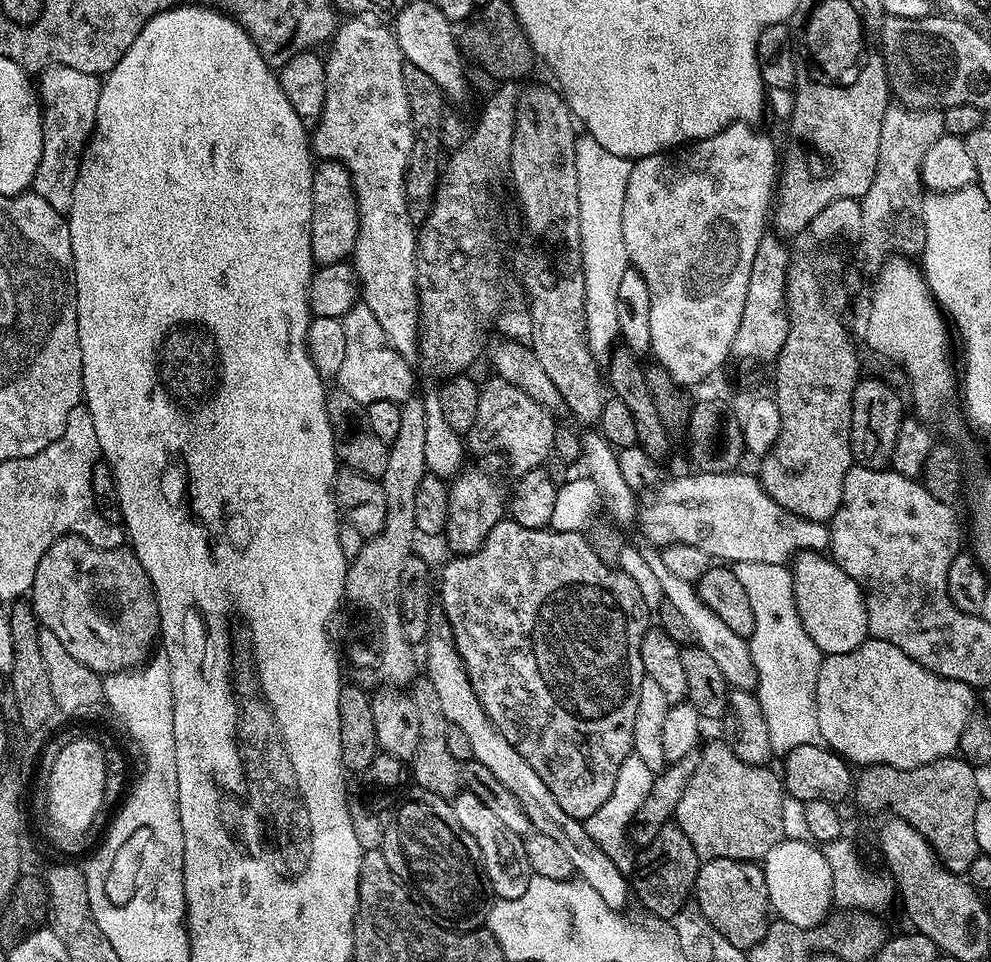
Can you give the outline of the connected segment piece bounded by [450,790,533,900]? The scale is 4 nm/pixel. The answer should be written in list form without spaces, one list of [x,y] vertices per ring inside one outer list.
[[[461,790],[451,797],[452,809],[454,810],[454,818],[458,818],[458,826],[462,826],[462,830],[466,830],[466,834],[470,834],[470,838],[474,838],[474,842],[478,842],[478,850],[480,857],[484,863],[484,873],[488,876],[488,887],[496,900],[513,900],[514,898],[522,898],[522,894],[526,894],[526,886],[530,886],[532,881],[532,867],[530,862],[526,862],[526,850],[522,837],[514,834],[514,830],[508,829],[493,812],[486,807],[486,802],[482,802],[482,798],[478,798],[475,794],[470,794],[467,790]]]

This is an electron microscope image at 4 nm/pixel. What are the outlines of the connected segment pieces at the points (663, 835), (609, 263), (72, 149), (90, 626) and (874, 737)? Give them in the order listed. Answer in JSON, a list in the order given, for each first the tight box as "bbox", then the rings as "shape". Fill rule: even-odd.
[{"bbox":[630,822,702,922],"shape":[[[669,822],[661,826],[653,841],[641,847],[636,860],[636,869],[630,872],[630,888],[640,899],[640,904],[652,916],[664,922],[671,921],[672,917],[685,907],[687,898],[696,886],[696,875],[702,863],[696,855],[694,846],[690,846],[690,838],[682,834],[680,827]]]},{"bbox":[576,134,633,358],"shape":[[[587,134],[576,137],[576,169],[578,170],[578,222],[582,274],[586,282],[584,333],[588,349],[597,358],[607,357],[617,343],[618,285],[630,266],[626,238],[622,238],[622,206],[626,206],[626,182],[633,161],[610,154]]]},{"bbox":[31,64,101,214],"shape":[[[53,64],[38,76],[38,99],[42,105],[44,137],[42,158],[32,179],[31,191],[46,198],[54,210],[66,214],[74,202],[74,182],[78,178],[84,147],[96,131],[98,94],[101,77],[91,76],[82,70],[70,70],[70,66]]]},{"bbox":[30,535,160,674],"shape":[[[71,535],[64,536],[60,540],[56,540],[50,546],[50,550],[46,550],[46,554],[42,554],[42,562],[38,562],[38,570],[34,570],[34,582],[32,583],[32,591],[30,593],[30,603],[34,614],[36,615],[39,627],[43,631],[54,634],[54,638],[58,638],[58,642],[62,642],[62,646],[66,646],[66,651],[73,658],[78,658],[78,662],[82,662],[82,666],[86,666],[90,670],[94,670],[98,674],[111,674],[114,672],[127,672],[147,661],[152,648],[152,643],[157,643],[160,634],[160,615],[158,614],[158,602],[154,598],[154,590],[148,575],[142,570],[142,564],[138,562],[138,558],[127,547],[119,548],[99,548],[94,546],[89,540],[84,540],[81,536]]]},{"bbox":[816,639,974,768],"shape":[[[867,639],[862,646],[858,646],[854,651],[846,654],[834,654],[824,656],[820,669],[817,672],[816,708],[818,718],[818,729],[821,730],[821,741],[831,748],[839,756],[843,756],[852,766],[867,766],[869,764],[885,764],[895,768],[917,768],[923,764],[929,764],[935,760],[943,760],[945,756],[951,756],[960,747],[962,738],[962,726],[966,726],[968,717],[973,715],[972,696],[974,689],[968,684],[963,684],[957,680],[947,680],[930,670],[926,670],[918,662],[914,662],[898,646],[890,646],[890,642]]]}]

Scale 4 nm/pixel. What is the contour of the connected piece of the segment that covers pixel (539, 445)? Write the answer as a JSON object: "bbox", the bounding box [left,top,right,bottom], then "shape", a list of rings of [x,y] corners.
{"bbox":[467,375,558,474],"shape":[[[493,375],[491,379],[482,384],[480,388],[476,425],[471,432],[467,433],[467,443],[476,444],[480,452],[501,452],[508,459],[509,466],[514,470],[513,473],[516,474],[541,467],[552,456],[552,443],[558,427],[557,421],[552,421],[555,420],[553,413],[538,402],[534,402],[534,398],[527,396],[521,388],[515,388],[513,384],[503,380],[500,376]]]}

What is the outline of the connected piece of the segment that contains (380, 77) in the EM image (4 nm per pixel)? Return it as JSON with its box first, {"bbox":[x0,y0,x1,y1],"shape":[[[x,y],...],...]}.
{"bbox":[310,18,420,362],"shape":[[[348,18],[345,20],[348,21],[345,24],[343,21],[337,27],[336,34],[332,37],[330,47],[327,49],[329,52],[326,52],[324,62],[324,69],[326,70],[326,102],[322,106],[322,114],[317,120],[315,128],[311,129],[310,148],[321,161],[336,160],[342,166],[346,166],[346,170],[350,174],[352,185],[354,186],[354,194],[356,195],[356,205],[360,211],[360,229],[358,230],[358,238],[354,242],[350,263],[356,270],[356,277],[360,279],[362,302],[368,307],[370,314],[374,314],[374,318],[378,318],[378,326],[382,326],[382,334],[386,334],[388,345],[394,350],[398,350],[398,354],[403,360],[412,362],[417,359],[420,350],[420,303],[416,293],[416,233],[418,228],[417,225],[413,224],[408,213],[408,195],[404,185],[404,179],[408,173],[408,165],[412,158],[412,137],[414,135],[410,102],[406,98],[406,82],[404,81],[404,65],[406,61],[404,53],[401,52],[396,41],[395,31],[389,25],[388,28],[384,25],[387,23],[377,22],[372,18]]]}

